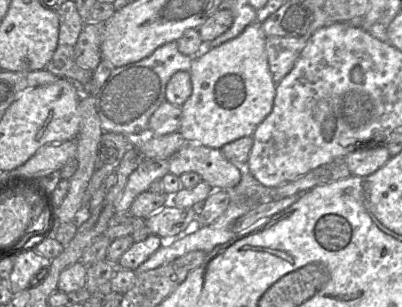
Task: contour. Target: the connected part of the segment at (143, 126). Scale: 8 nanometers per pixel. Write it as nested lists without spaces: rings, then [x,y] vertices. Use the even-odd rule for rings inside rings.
[[[176,41],[157,48],[150,56],[122,67],[114,68],[95,95],[96,109],[104,132],[121,133],[131,138],[149,135],[149,119],[166,100],[169,79],[177,71],[190,71],[192,57],[182,54]]]

